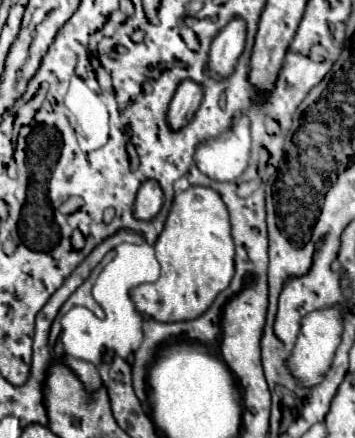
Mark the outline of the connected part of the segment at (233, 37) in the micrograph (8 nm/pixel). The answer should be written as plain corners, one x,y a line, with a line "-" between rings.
234,17
212,41
208,69
220,77
228,77
234,71
234,65
242,53
246,41
246,21

